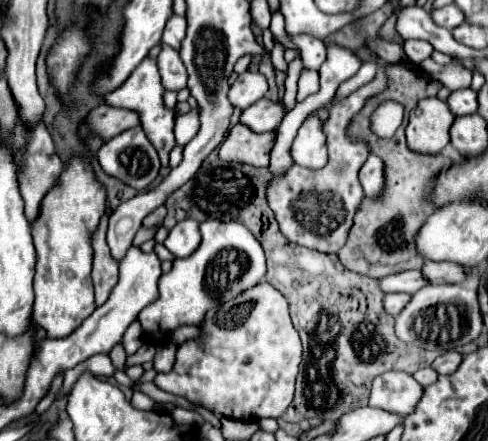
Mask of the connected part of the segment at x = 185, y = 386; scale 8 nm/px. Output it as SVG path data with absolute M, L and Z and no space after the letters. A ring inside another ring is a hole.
M262 281L260 285L252 287L248 293L236 297L232 305L224 305L216 309L216 313L208 313L200 329L202 329L202 339L186 341L178 347L180 353L176 357L174 369L170 373L158 373L156 387L172 395L186 397L188 401L198 403L222 417L236 417L246 421L260 421L264 417L272 417L272 419L282 417L288 405L292 405L296 377L300 371L298 367L302 361L302 343L298 331L290 321L288 301L284 299L284 295L280 295L272 285Z

